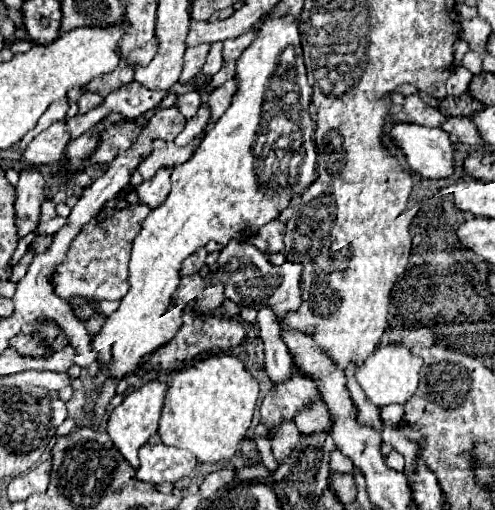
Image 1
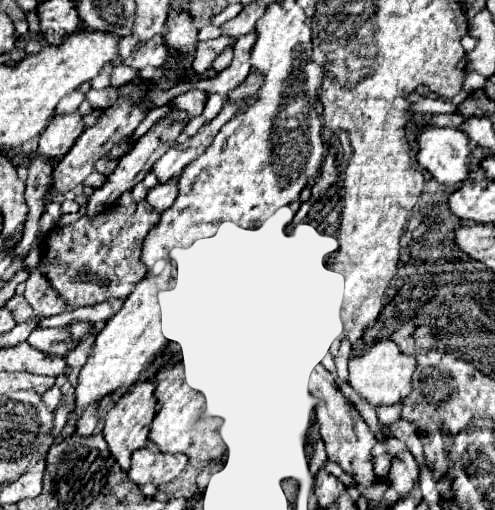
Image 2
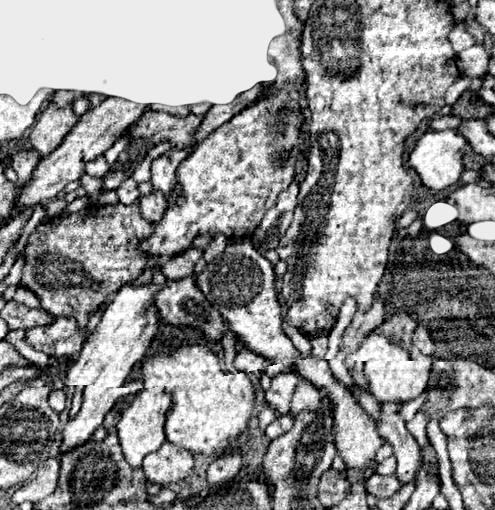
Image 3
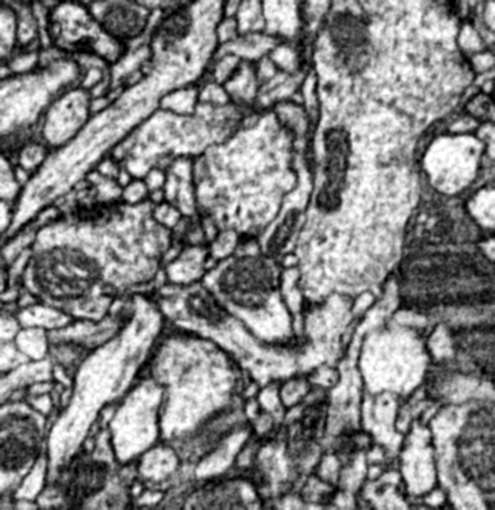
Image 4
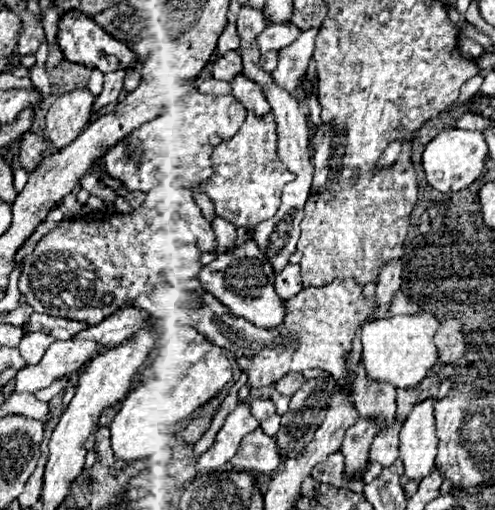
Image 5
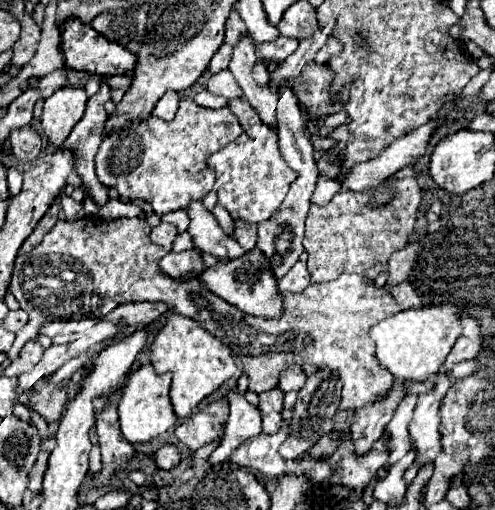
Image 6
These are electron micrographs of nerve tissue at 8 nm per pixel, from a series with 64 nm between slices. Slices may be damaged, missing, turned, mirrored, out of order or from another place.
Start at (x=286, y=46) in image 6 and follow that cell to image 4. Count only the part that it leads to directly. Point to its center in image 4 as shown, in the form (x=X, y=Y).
(x=250, y=48)

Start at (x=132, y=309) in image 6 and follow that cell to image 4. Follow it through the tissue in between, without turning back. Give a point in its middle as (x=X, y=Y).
(x=90, y=335)

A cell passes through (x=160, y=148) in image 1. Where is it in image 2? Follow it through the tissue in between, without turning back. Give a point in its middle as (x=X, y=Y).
(x=170, y=166)

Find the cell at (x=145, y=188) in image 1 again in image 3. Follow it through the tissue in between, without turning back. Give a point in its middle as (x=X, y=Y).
(x=153, y=206)

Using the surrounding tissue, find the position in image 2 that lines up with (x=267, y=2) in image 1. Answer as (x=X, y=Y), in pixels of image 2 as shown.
(x=277, y=0)

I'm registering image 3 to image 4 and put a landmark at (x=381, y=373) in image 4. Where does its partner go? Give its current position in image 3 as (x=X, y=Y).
(x=391, y=373)

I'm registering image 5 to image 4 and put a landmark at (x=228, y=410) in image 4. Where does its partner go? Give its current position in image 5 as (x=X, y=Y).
(x=228, y=405)

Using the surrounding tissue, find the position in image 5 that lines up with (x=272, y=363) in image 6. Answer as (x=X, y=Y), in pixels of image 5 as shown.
(x=266, y=366)

